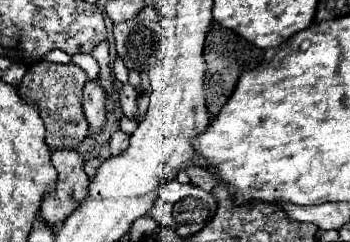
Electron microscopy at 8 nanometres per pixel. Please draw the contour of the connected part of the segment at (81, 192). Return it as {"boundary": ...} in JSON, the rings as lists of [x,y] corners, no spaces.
{"boundary":[[[51,150],[51,162],[59,172],[55,190],[43,196],[41,218],[49,224],[63,222],[87,196],[87,174],[83,170],[85,160],[77,150]]]}

